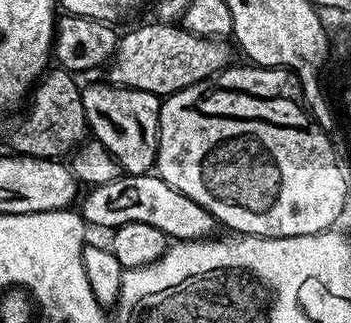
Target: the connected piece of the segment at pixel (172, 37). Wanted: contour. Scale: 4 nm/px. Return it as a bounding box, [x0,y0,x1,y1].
[106,21,232,97]

